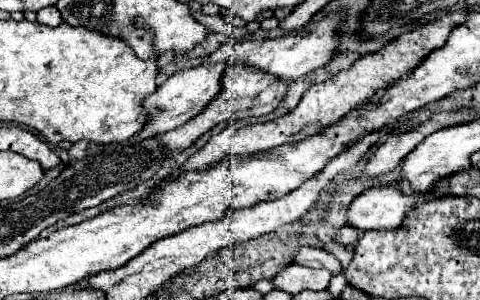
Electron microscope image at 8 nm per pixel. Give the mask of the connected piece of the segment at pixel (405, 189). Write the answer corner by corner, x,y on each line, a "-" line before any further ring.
405,180
387,188
371,188
353,200
347,210
347,224
363,232
395,228
405,218
405,212
421,200

